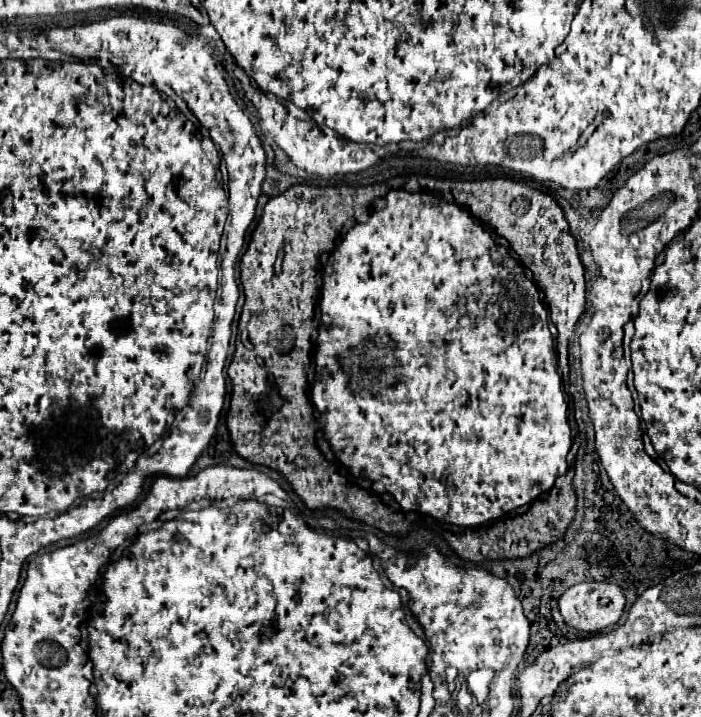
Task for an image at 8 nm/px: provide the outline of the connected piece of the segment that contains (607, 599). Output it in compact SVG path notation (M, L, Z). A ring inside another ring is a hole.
M605 581L573 585L559 599L559 611L561 611L563 619L567 621L567 625L571 625L579 631L587 631L587 633L595 633L609 625L615 625L623 615L623 609L625 609L623 589L615 583L605 583Z

